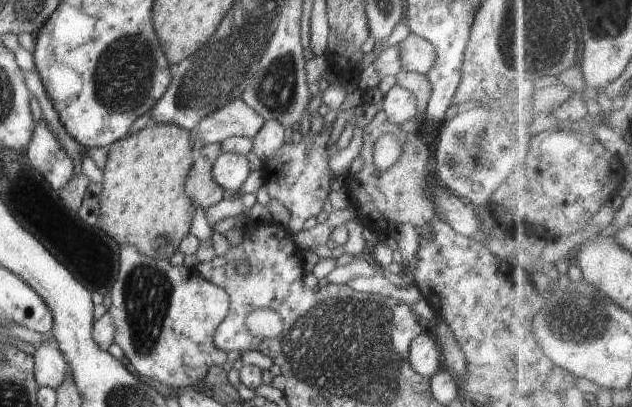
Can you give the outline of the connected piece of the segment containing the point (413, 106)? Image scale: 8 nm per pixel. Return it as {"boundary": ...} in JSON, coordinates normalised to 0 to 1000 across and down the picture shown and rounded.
{"boundary":[[[625,209],[612,226],[604,251],[604,273],[616,300],[633,307],[653,292],[663,278],[658,236],[650,224]]]}

